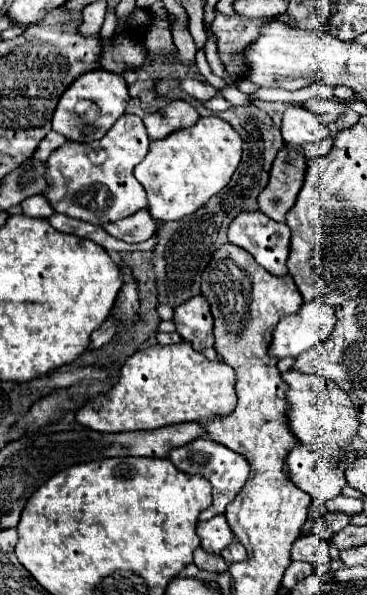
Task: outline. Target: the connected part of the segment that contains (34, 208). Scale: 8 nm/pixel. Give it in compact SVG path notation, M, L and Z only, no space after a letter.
M34 195L30 199L24 199L20 203L20 207L30 217L50 217L50 215L54 215L54 209L50 207L46 197L42 197L42 195Z

